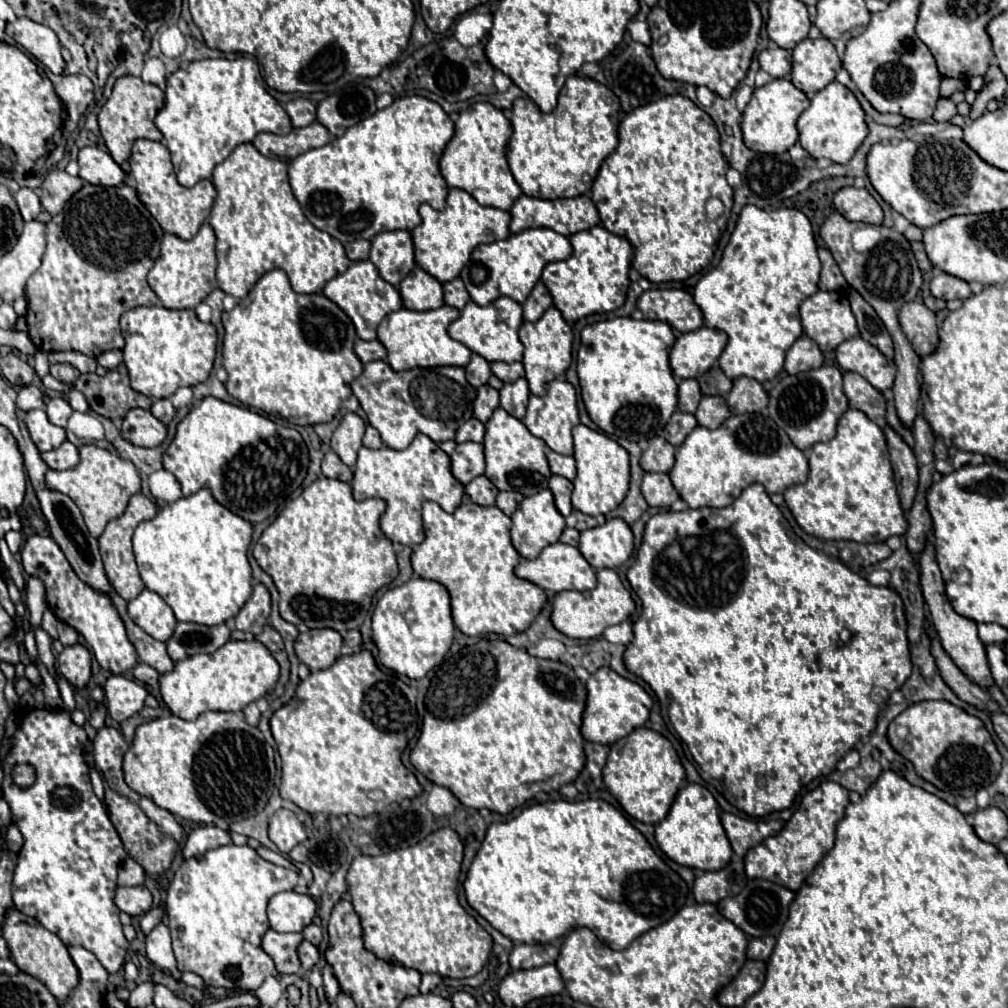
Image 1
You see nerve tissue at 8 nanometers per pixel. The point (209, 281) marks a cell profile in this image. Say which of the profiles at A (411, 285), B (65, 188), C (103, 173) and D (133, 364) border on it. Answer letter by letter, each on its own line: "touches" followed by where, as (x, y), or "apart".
A: apart
B: apart
C: apart
D: touches (176, 308)

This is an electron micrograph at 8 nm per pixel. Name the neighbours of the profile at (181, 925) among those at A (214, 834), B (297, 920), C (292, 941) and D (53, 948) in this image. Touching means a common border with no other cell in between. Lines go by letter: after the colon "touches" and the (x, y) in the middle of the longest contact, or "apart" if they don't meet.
A: touches (208, 850)
B: touches (269, 901)
C: touches (267, 952)
D: apart

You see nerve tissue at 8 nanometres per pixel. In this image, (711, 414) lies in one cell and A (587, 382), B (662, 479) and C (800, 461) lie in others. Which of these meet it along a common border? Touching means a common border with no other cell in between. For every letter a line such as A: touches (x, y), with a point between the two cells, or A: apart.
A: apart
B: apart
C: touches (714, 428)

